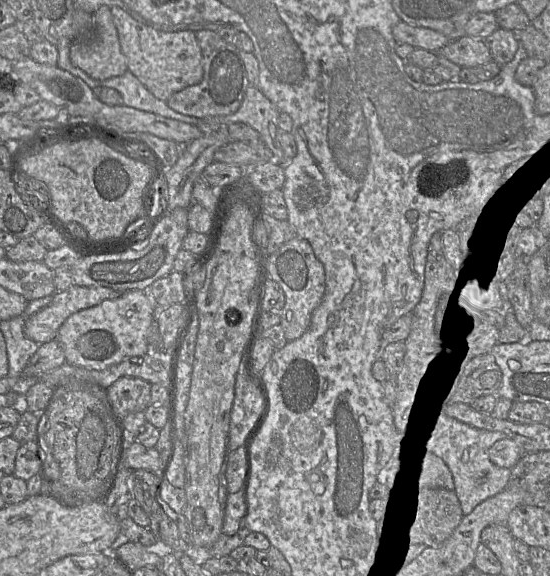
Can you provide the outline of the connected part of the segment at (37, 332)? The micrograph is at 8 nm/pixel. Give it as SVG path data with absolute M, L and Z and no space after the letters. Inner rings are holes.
M73 284L65 291L56 291L49 305L28 318L24 333L39 344L50 342L56 339L59 328L72 314L99 305L104 300L117 299L121 295L108 287Z

